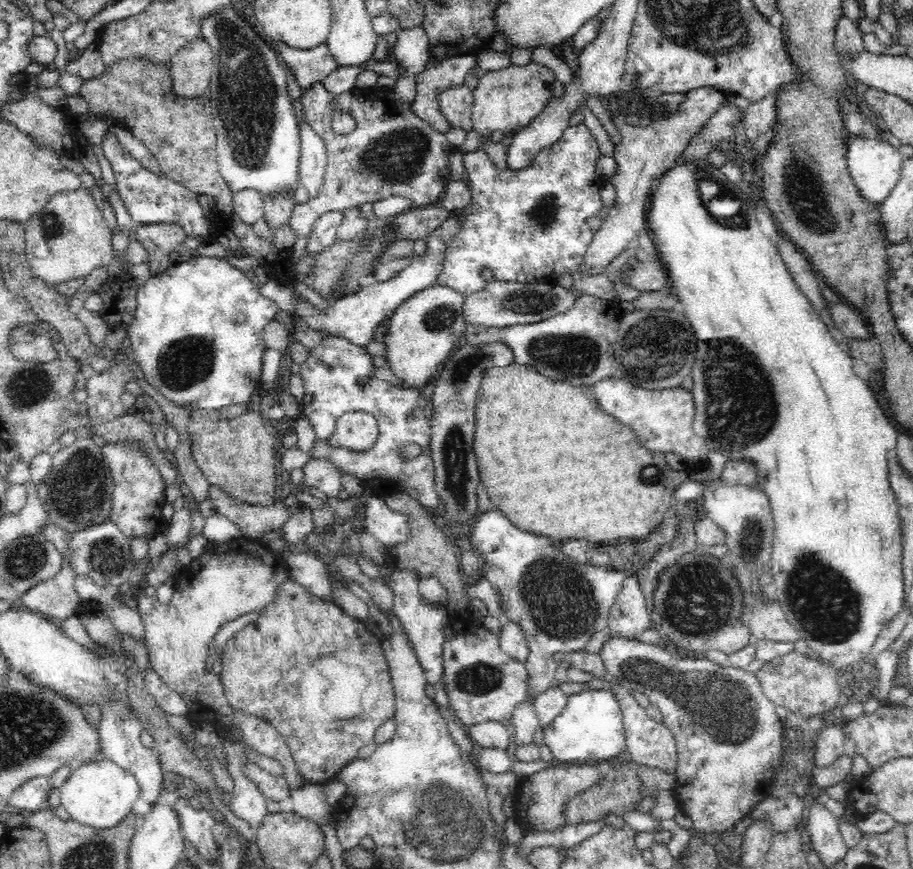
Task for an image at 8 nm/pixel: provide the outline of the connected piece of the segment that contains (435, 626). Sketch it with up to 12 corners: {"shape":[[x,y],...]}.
{"shape":[[391,567],[393,611],[428,683],[443,676],[447,609],[424,604],[419,576]]}

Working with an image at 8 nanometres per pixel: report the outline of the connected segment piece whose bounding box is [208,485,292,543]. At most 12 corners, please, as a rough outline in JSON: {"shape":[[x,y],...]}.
{"shape":[[210,485],[217,512],[241,535],[261,543],[282,529],[292,509],[255,506],[230,499]]}

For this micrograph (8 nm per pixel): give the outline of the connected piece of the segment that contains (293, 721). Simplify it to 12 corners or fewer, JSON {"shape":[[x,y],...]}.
{"shape":[[294,579],[218,678],[306,783],[333,781],[395,694],[379,634]]}

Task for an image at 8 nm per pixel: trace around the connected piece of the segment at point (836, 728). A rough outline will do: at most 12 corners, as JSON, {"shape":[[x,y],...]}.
{"shape":[[840,725],[817,732],[814,766],[830,766],[844,755]]}

